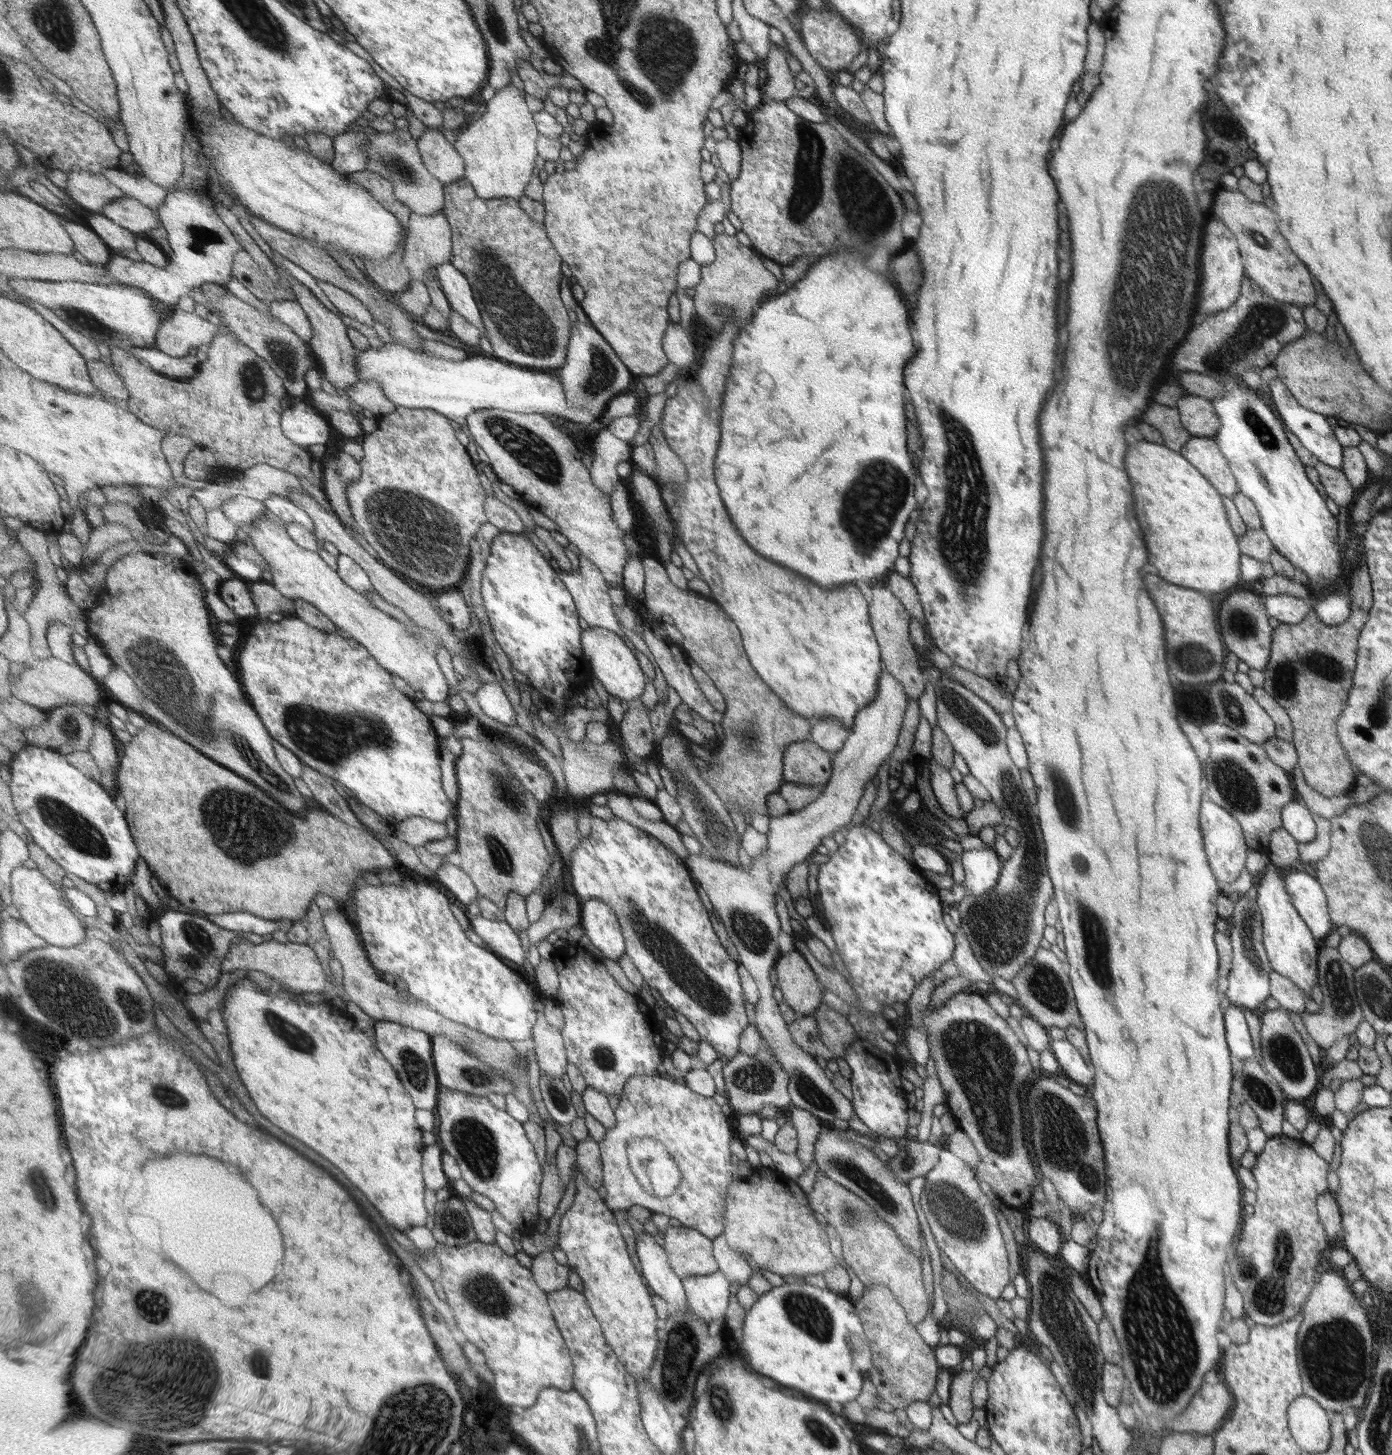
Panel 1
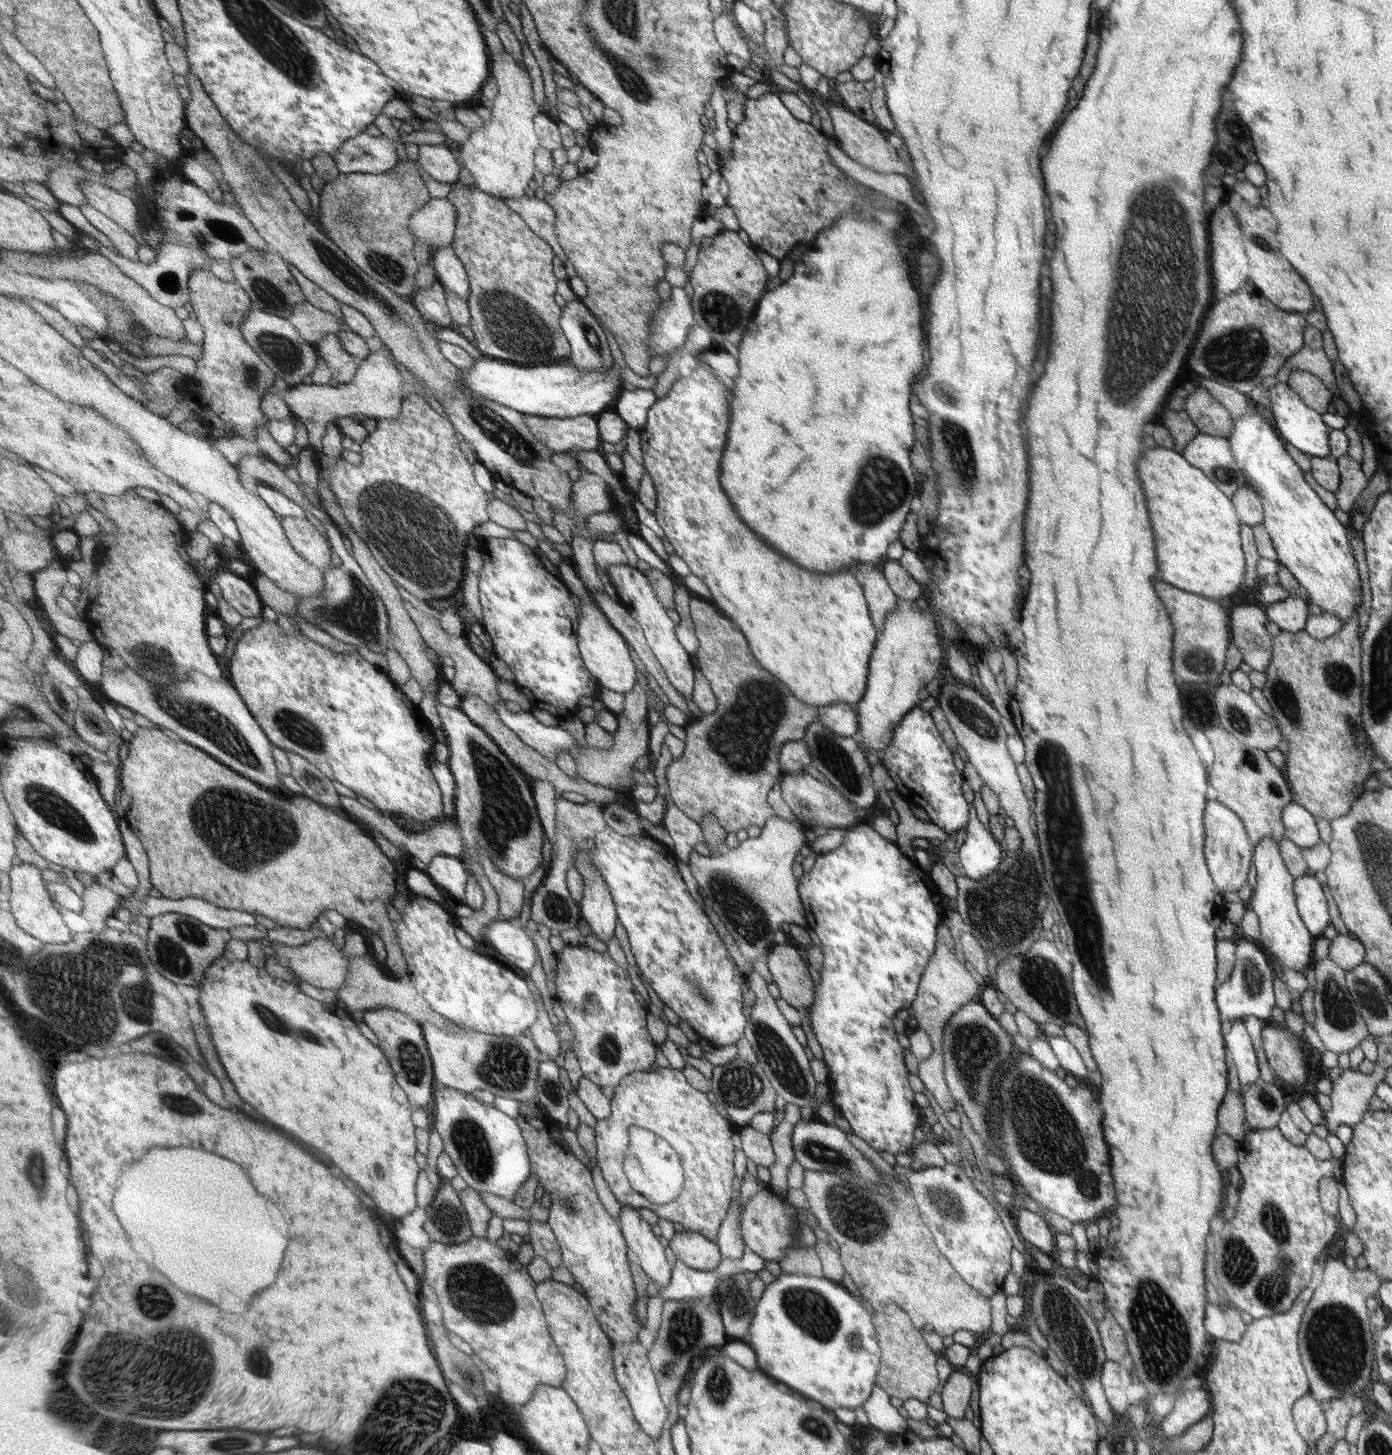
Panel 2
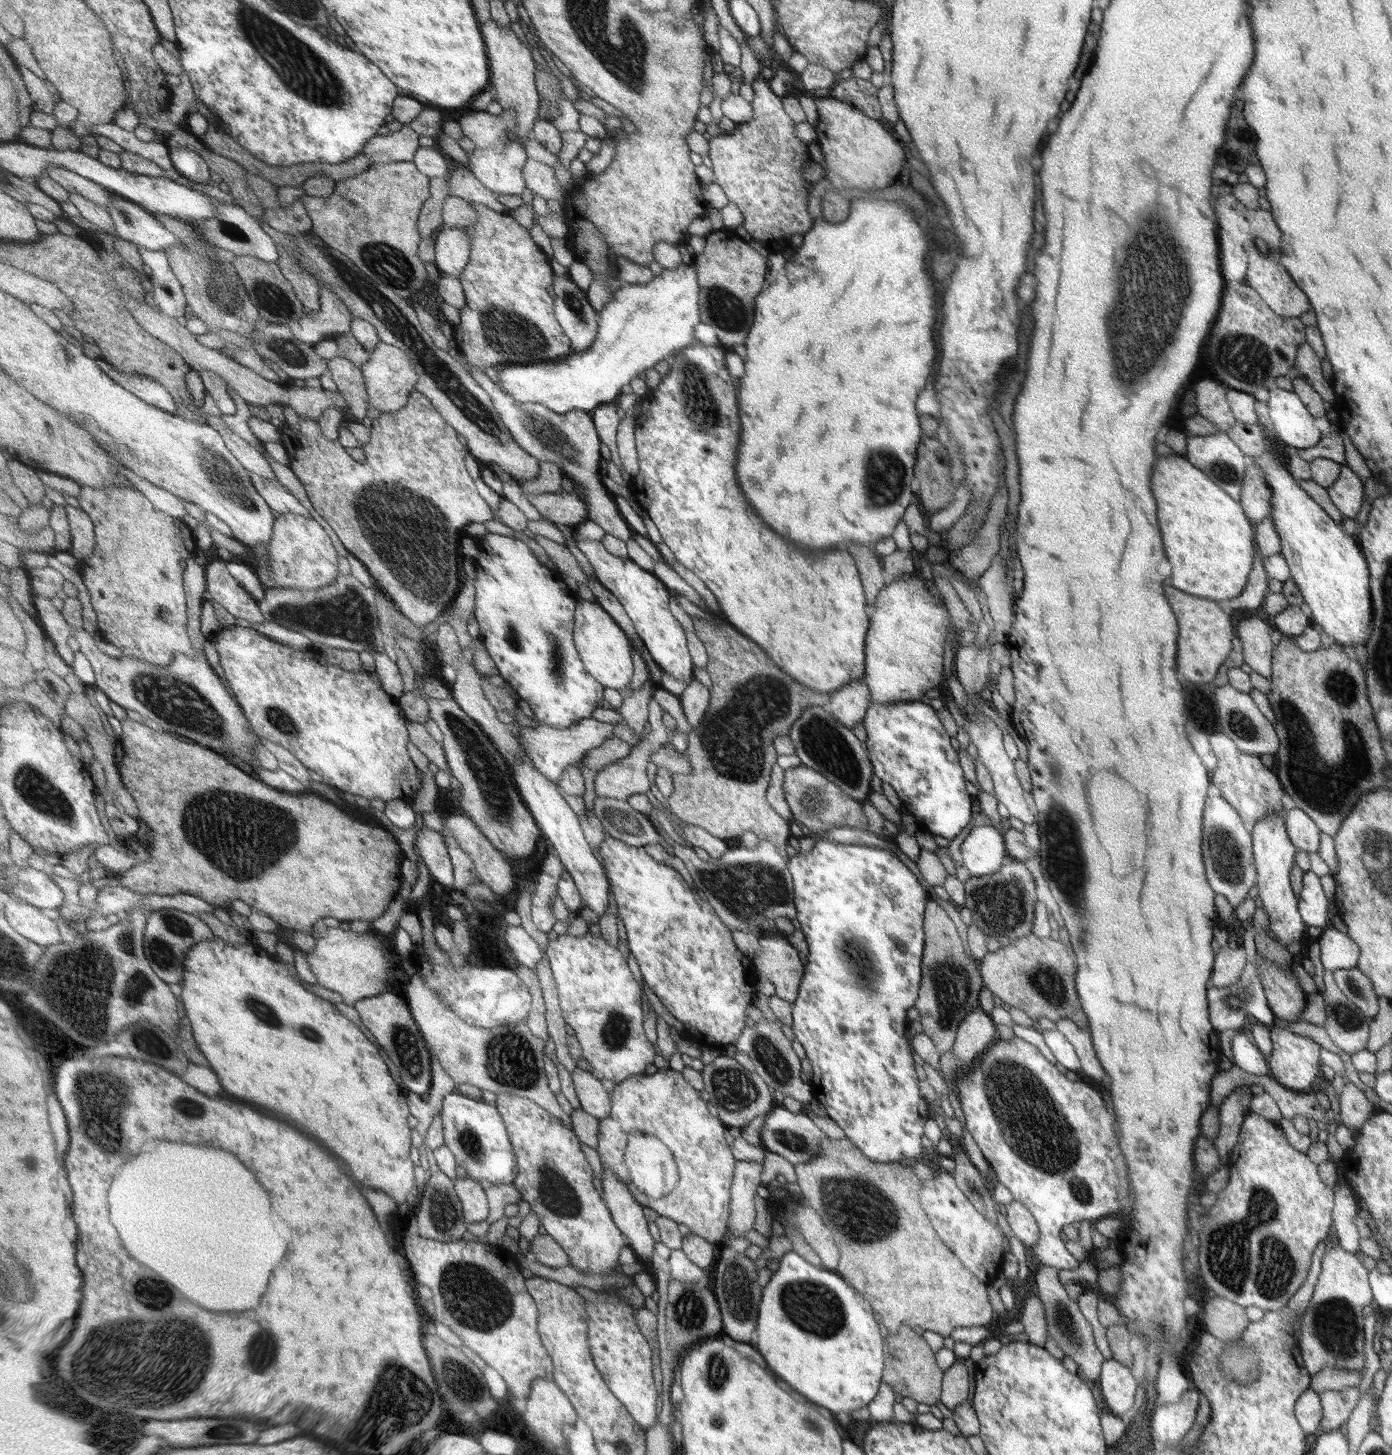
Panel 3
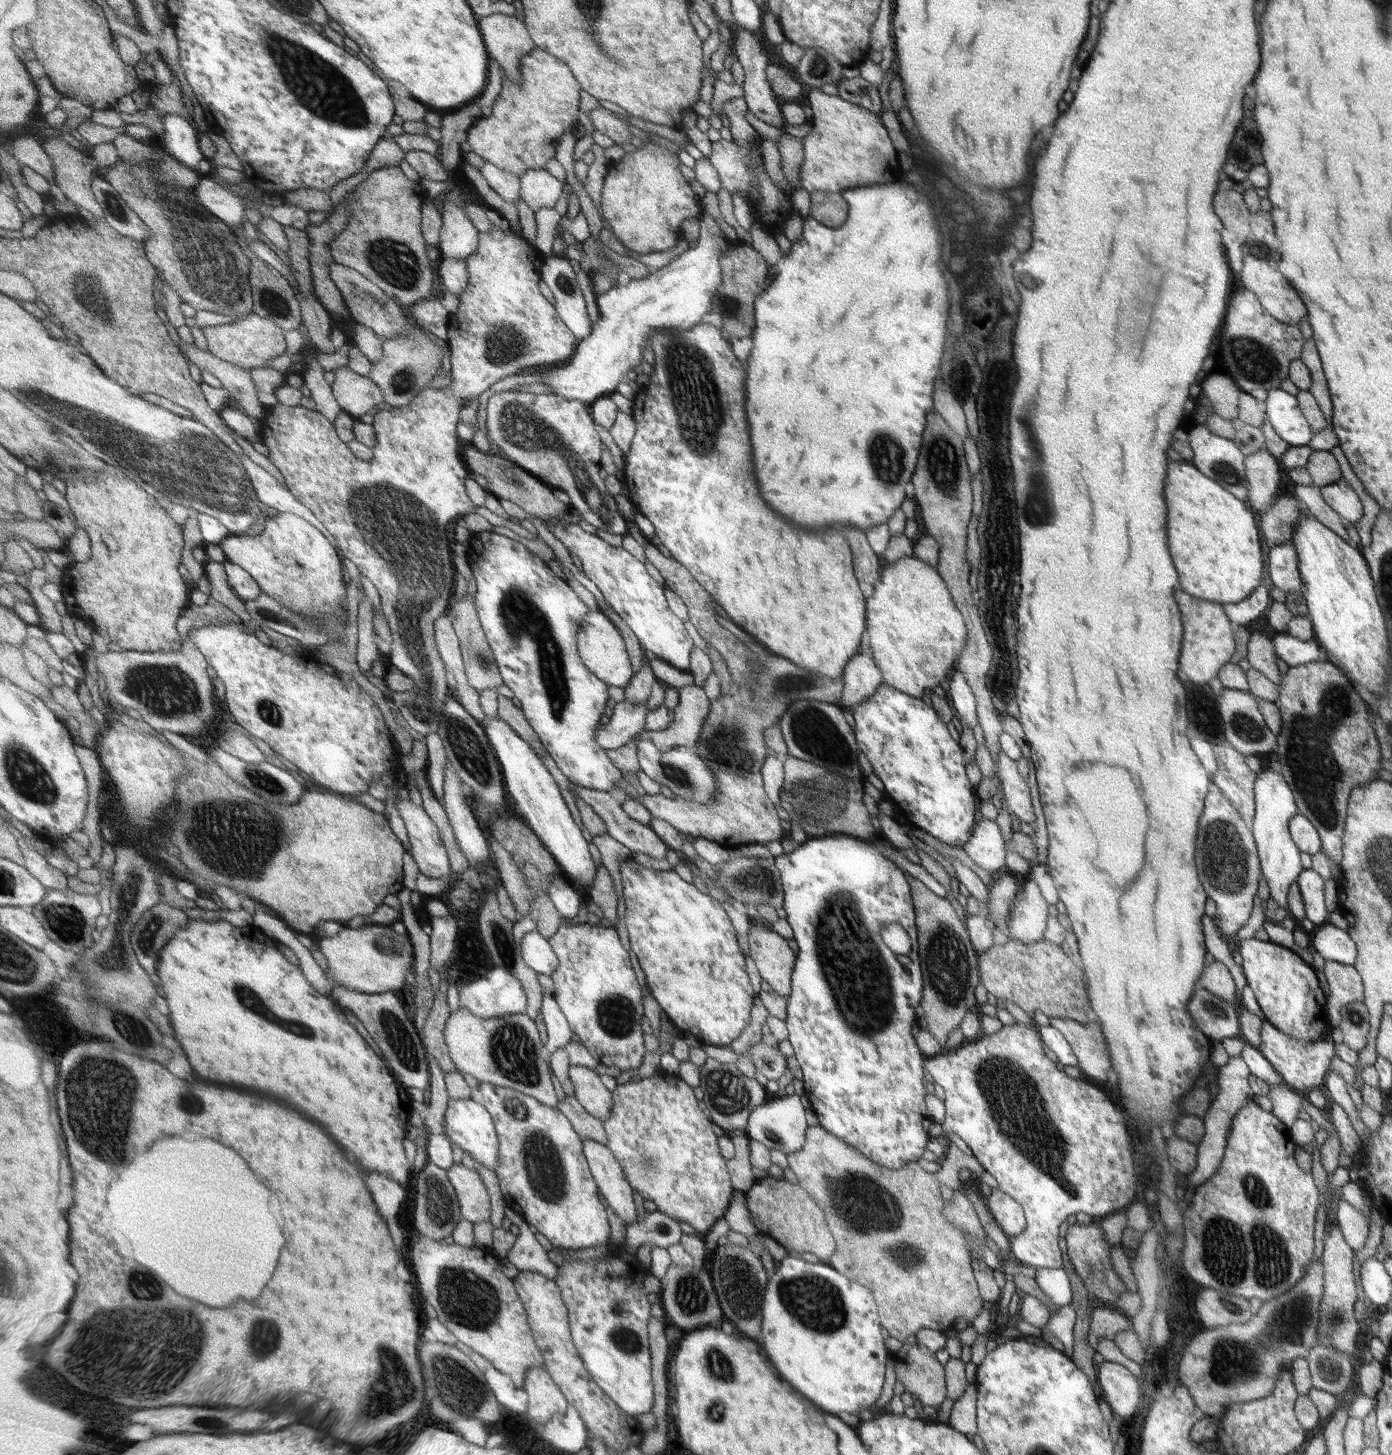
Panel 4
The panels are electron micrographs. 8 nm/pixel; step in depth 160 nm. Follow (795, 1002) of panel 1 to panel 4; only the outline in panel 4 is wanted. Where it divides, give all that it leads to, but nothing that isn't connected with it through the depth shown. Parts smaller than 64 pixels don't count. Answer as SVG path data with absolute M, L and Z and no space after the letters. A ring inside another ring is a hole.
M754 923L748 934L750 956L758 968L759 976L779 996L790 993L790 974L796 955L789 950L785 940L774 931Z

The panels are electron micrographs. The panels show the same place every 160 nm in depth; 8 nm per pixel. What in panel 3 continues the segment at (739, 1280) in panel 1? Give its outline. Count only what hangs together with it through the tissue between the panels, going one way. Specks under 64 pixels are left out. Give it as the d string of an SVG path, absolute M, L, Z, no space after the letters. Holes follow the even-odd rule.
M757 1161L736 1163L728 1234L722 1241L722 1246L727 1246L731 1238L742 1237L741 1234L755 1226L755 1196L760 1186L761 1165Z

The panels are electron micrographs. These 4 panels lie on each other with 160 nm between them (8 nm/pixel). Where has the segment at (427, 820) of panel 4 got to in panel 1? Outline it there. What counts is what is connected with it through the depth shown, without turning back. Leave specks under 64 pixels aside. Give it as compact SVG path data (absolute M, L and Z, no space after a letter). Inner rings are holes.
M443 864L435 873L437 880L462 904L468 905L478 902L480 892L477 890L474 880L459 866Z

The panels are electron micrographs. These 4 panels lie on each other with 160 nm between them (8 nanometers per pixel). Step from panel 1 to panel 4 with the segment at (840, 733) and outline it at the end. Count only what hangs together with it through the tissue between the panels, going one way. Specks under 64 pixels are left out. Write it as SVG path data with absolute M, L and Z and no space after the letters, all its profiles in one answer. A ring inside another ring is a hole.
M864 642L860 644L858 653L854 654L854 656L846 662L846 666L842 672L842 679L844 680L842 696L836 702L836 706L847 711L853 707L857 707L858 702L861 702L865 697L871 696L875 692L875 689L882 683L882 672L877 668Z

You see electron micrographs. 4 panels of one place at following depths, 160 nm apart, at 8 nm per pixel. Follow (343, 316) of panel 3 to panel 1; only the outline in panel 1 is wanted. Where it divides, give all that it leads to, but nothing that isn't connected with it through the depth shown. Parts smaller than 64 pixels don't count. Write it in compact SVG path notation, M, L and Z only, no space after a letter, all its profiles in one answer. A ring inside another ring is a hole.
M277 300L270 304L270 310L272 316L279 322L287 324L287 327L299 335L305 343L310 343L314 338L310 319L299 301Z

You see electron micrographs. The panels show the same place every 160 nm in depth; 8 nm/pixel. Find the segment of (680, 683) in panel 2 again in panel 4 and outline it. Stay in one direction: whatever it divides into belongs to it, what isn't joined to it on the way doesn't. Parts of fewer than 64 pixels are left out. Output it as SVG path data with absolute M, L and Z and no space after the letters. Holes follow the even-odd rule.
M547 517L546 529L582 563L582 572L601 591L607 604L611 605L636 632L640 643L668 664L689 671L695 642L685 629L685 624L669 609L663 582L657 582L649 574L646 563L637 560L631 552L621 546L609 544L599 535L587 532L579 523L563 524L557 518Z

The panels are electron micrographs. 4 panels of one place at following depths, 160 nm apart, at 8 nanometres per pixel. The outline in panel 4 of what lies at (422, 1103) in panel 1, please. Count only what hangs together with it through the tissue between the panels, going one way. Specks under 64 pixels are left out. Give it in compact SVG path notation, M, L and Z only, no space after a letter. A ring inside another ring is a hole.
M337 984L333 987L330 997L341 1006L350 1009L356 1018L363 1022L363 1026L369 1030L369 1034L375 1038L375 1043L381 1048L382 1054L385 1054L387 1060L391 1062L391 1068L395 1070L393 1074L395 1079L406 1088L413 1087L423 1091L430 1086L432 1079L425 1045L418 1028L409 1020L403 1002L392 991L367 994Z

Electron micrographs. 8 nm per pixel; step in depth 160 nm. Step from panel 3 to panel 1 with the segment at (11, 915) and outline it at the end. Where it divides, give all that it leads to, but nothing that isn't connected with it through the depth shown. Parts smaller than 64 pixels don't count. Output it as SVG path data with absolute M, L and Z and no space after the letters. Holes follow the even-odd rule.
M21 866L12 872L13 902L21 910L23 920L39 937L49 945L69 948L85 942L85 928L81 920L73 914L73 909L67 904L63 893L57 891L49 878L39 870Z

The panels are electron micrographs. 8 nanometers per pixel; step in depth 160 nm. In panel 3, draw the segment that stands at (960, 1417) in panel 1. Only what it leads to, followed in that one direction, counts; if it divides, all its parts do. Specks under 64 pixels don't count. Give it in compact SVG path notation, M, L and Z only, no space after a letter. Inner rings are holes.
M961 1360L955 1362L943 1371L943 1386L941 1404L944 1404L949 1411L953 1412L955 1406L962 1403L969 1394L969 1374Z

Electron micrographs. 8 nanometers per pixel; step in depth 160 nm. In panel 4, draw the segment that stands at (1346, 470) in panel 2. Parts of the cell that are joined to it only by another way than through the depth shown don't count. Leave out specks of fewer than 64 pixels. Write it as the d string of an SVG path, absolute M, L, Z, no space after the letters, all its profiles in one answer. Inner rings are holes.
M1343 478L1333 484L1319 487L1319 494L1325 504L1343 520L1354 524L1361 518L1361 502Z

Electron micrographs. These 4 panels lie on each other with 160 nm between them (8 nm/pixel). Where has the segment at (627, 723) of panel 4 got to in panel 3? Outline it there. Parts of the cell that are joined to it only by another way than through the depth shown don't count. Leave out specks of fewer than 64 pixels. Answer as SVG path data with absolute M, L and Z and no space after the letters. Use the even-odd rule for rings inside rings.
M584 718L567 728L553 728L552 726L537 725L534 729L526 726L519 733L520 740L528 756L537 765L537 768L548 776L554 783L561 777L568 766L576 766L586 754L601 746L605 740L614 736L614 724L599 722L599 720Z

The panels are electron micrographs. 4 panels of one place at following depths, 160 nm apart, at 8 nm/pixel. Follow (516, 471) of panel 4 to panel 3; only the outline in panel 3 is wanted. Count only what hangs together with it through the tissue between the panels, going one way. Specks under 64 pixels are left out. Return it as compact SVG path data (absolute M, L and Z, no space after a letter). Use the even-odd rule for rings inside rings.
M575 490L572 493L522 494L545 519L555 524L565 524L573 531L589 520L587 505Z

